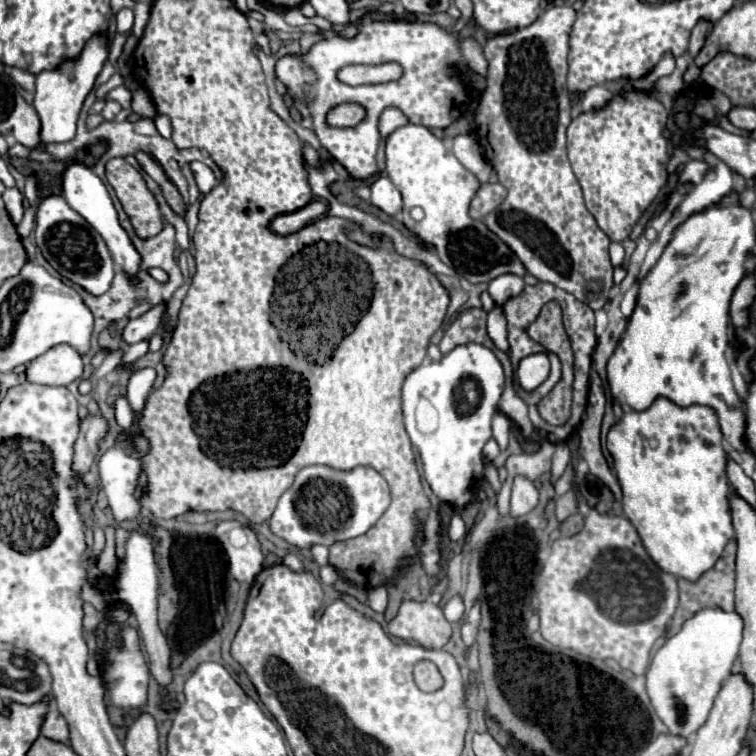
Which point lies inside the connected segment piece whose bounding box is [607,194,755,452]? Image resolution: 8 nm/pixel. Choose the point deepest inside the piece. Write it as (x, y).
(674, 346)

